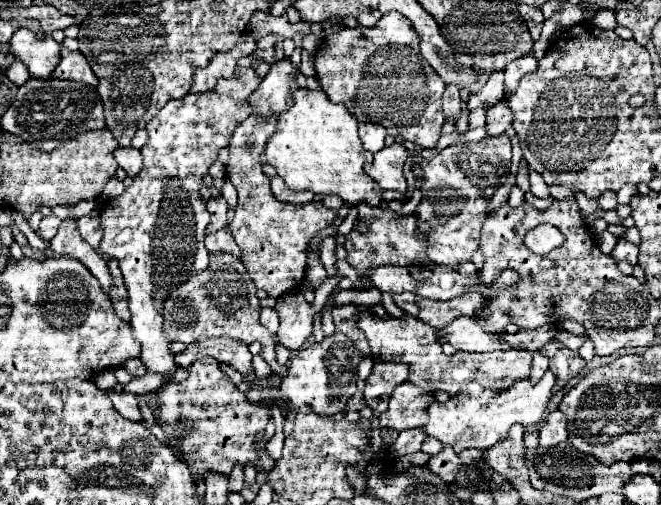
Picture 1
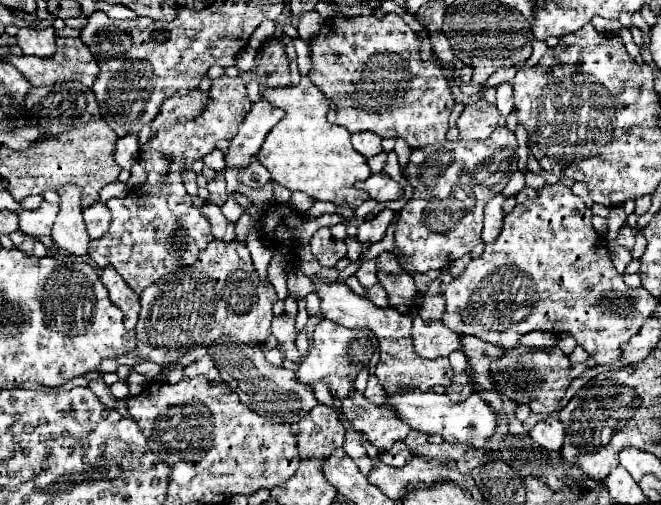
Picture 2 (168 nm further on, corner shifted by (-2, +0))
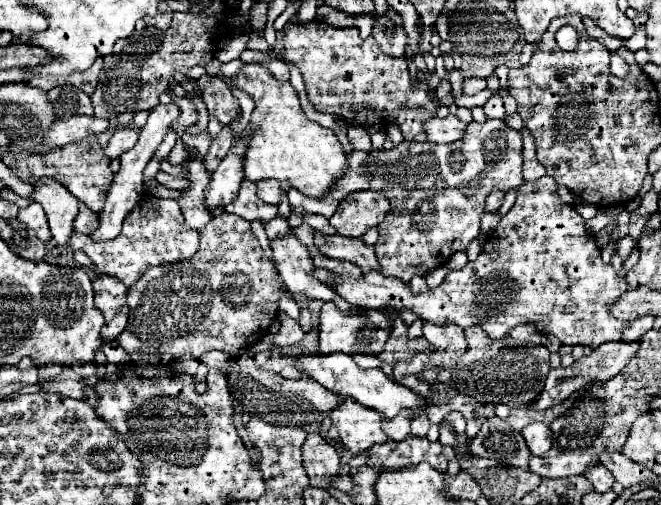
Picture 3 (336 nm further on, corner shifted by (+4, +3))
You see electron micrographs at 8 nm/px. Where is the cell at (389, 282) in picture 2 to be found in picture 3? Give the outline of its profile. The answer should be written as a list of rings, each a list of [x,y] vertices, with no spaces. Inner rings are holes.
[[[318,232],[316,238],[314,238],[314,244],[318,246],[318,250],[324,256],[352,262],[352,264],[360,266],[364,274],[380,272],[374,250],[370,246],[366,246],[364,242],[360,242],[360,240],[342,238],[342,236],[324,236],[324,234]]]

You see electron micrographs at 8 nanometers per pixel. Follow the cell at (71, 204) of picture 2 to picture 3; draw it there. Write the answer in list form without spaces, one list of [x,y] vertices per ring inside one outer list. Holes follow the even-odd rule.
[[[48,178],[40,180],[40,184],[34,186],[32,200],[42,204],[52,230],[52,240],[58,246],[66,246],[74,230],[72,220],[76,218],[80,206],[76,196],[72,196],[58,180]]]

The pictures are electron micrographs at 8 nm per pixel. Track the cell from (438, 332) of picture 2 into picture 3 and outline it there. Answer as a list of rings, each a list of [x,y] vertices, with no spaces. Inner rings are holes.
[[[396,316],[390,338],[388,338],[382,354],[378,354],[378,358],[382,362],[396,364],[396,362],[402,362],[402,360],[410,360],[420,352],[432,356],[434,348],[430,346],[430,342],[424,336],[408,338],[408,324],[404,324],[404,320],[400,316]]]

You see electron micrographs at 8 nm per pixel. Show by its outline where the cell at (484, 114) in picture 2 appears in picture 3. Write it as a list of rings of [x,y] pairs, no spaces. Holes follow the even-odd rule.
[[[448,114],[446,118],[432,118],[424,124],[424,130],[428,132],[428,142],[434,144],[450,144],[456,140],[462,140],[466,134],[466,122],[458,120],[454,114]]]

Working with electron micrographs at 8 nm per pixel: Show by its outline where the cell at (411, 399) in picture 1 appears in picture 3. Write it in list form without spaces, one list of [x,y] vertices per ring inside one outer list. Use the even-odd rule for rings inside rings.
[[[350,397],[344,398],[344,402],[330,413],[330,417],[332,424],[340,430],[336,440],[342,442],[352,454],[388,442],[388,436],[382,430],[384,416],[356,404],[356,400]]]

